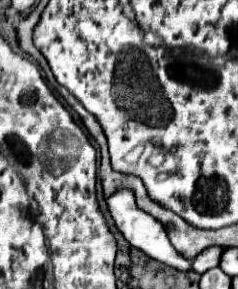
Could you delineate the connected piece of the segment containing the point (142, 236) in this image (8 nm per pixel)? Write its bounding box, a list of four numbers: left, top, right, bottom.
[107,190,191,272]

